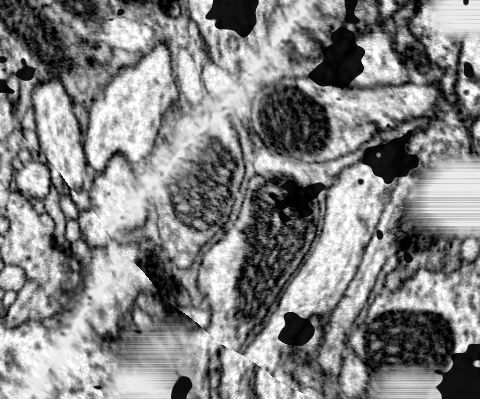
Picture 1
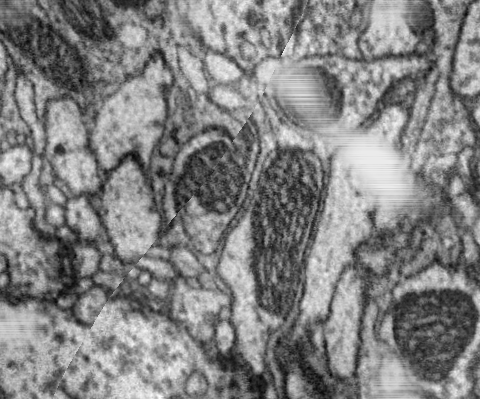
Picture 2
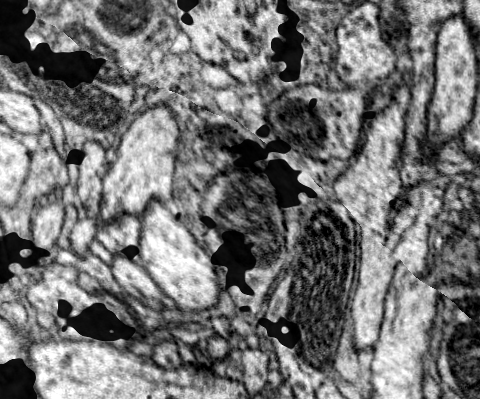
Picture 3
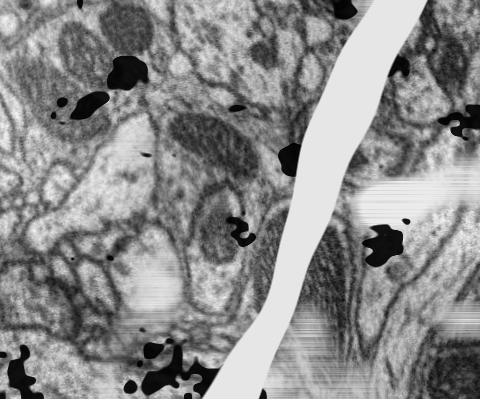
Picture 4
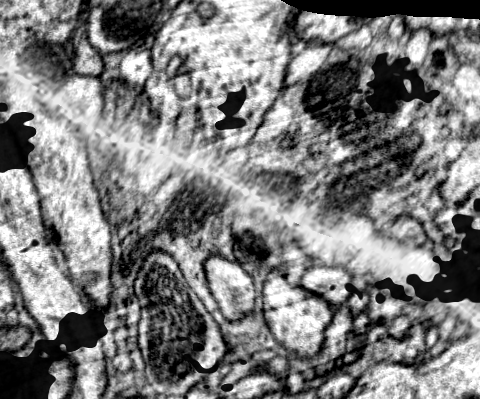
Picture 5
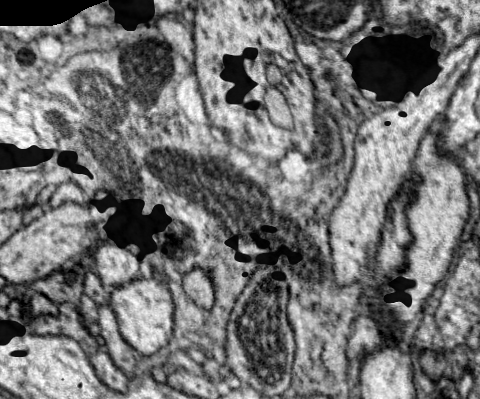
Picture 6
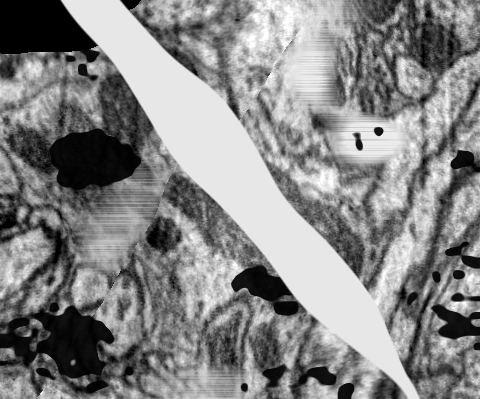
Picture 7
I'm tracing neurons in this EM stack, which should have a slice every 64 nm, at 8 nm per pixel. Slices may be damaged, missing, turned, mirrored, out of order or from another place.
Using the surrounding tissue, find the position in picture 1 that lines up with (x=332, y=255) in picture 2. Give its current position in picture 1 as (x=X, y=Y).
(x=320, y=278)

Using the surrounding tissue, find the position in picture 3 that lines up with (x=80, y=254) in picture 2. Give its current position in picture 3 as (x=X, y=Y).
(x=137, y=300)

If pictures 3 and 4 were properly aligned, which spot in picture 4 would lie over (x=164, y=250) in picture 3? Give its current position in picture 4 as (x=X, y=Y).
(x=138, y=251)

